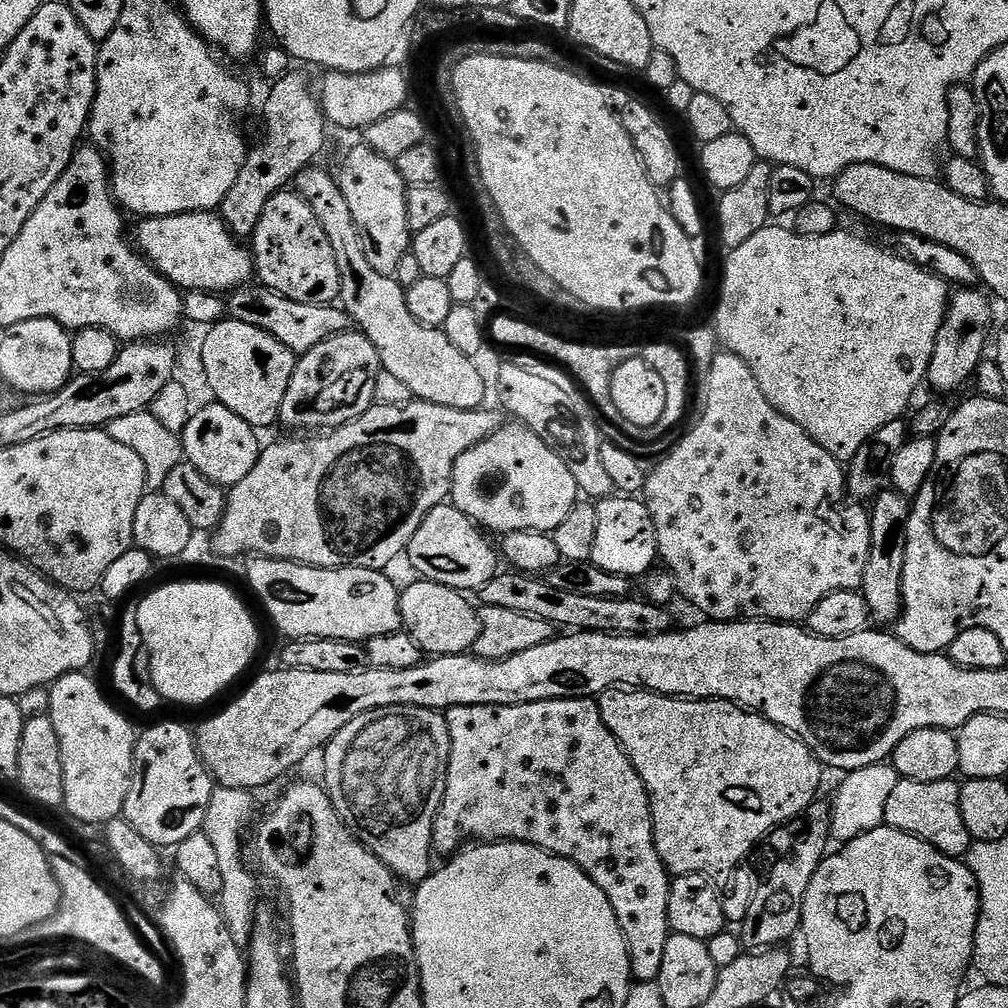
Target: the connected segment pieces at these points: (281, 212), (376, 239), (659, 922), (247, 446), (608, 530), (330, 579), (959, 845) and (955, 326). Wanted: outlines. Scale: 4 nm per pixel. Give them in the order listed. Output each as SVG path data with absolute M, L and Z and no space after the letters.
M296 190L279 192L270 202L266 202L266 210L262 210L262 218L250 237L250 251L254 261L254 272L259 283L265 288L290 298L294 302L307 304L331 305L340 295L340 275L338 262L334 262L334 250L330 250L330 238L326 238L326 230L314 218L312 205Z
M359 146L344 160L344 169L338 172L338 183L346 203L354 217L354 226L362 234L362 246L366 250L366 258L370 258L370 266L374 270L395 273L398 262L409 255L413 233L408 230L406 220L406 194L409 185L404 183L402 174L395 163L378 154L373 148Z
M592 698L578 700L543 700L518 706L494 706L493 704L475 704L474 706L454 706L447 709L446 719L450 734L450 762L446 774L446 794L442 798L442 806L436 812L436 821L432 831L432 846L435 855L440 858L451 858L461 851L469 842L503 842L517 840L519 844L533 844L555 856L574 862L591 880L610 898L610 906L614 906L614 914L618 918L618 926L622 926L622 934L628 939L628 953L632 959L632 978L636 982L655 982L662 970L662 957L666 954L666 942L670 935L668 927L668 907L670 906L670 886L672 880L662 858L658 858L658 850L654 846L652 833L652 807L648 801L648 791L624 748L614 738L614 734L602 722L599 703Z
M211 402L205 408L197 407L193 411L190 422L182 433L183 459L192 464L210 482L230 490L254 466L260 457L262 441L259 440L257 429L251 428L245 420L238 418L234 410L222 406L219 402Z
M613 494L605 500L595 501L598 514L598 534L594 538L594 554L591 563L610 574L629 578L643 577L653 571L657 563L656 531L650 510L643 499L623 494Z
M268 556L252 558L248 564L248 584L262 607L268 611L272 624L289 641L332 639L367 642L382 634L401 631L401 589L383 571L374 568L309 568L294 560L271 560Z
M901 778L886 801L884 824L902 830L953 858L967 857L974 843L970 830L966 830L966 822L962 822L960 784L955 779L914 782Z
M964 286L951 293L926 377L927 387L932 387L936 392L958 391L980 364L980 355L988 340L988 327L992 324L992 308L988 305L989 297L983 291L976 290L975 287Z

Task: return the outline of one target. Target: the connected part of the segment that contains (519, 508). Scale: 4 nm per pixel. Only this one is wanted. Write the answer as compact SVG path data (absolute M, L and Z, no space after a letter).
M508 423L501 426L494 435L478 442L476 446L470 446L470 450L466 450L462 458L458 458L452 471L451 503L458 510L462 510L462 514L469 516L473 524L489 533L546 532L550 534L558 526L562 526L566 514L570 514L570 510L578 502L574 474L566 470L566 462L562 462L562 458L558 458L554 449L545 440L538 438L535 432L519 423Z

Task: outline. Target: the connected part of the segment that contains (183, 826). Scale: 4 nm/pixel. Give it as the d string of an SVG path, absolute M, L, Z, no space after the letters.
M168 720L165 724L156 724L153 728L148 728L145 732L139 733L136 741L136 753L132 759L132 781L130 782L130 790L128 797L124 803L124 810L122 813L123 819L130 822L130 826L134 826L134 830L138 830L138 834L142 834L142 838L146 838L146 842L156 845L161 850L175 849L176 845L181 844L186 838L190 838L190 834L201 831L204 826L204 819L206 818L206 806L210 806L210 794L214 787L212 775L208 773L208 767L204 764L204 759L200 756L200 749L196 746L196 738L193 729L188 729L184 724L175 724L174 721Z

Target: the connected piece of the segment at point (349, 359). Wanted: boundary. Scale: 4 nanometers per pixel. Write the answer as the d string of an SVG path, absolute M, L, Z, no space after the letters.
M359 330L334 334L330 338L318 342L318 346L314 346L297 359L292 381L286 390L286 398L280 407L279 423L281 425L305 424L308 428L316 428L312 430L320 430L325 426L329 429L340 428L346 422L357 420L362 414L366 414L368 408L372 407L377 399L376 379L379 376L382 376L382 369L378 350L374 346L374 342L370 342L370 338L366 338Z

